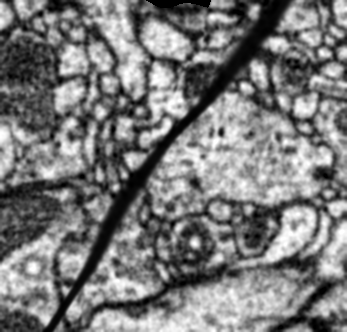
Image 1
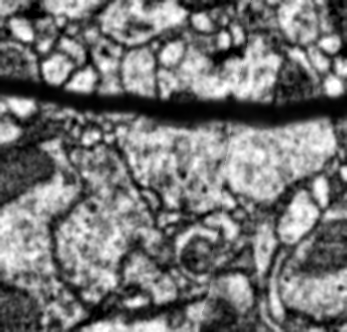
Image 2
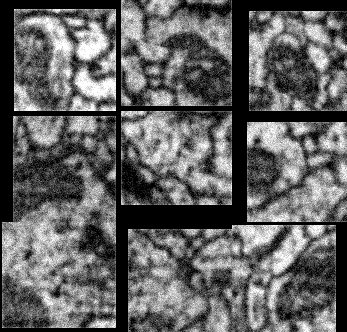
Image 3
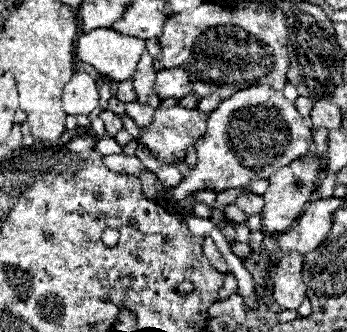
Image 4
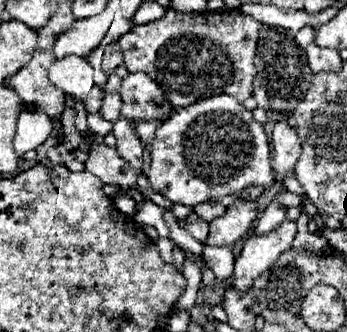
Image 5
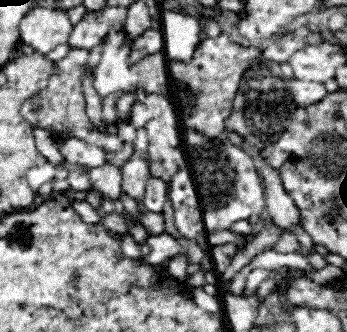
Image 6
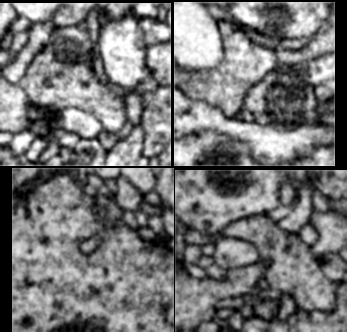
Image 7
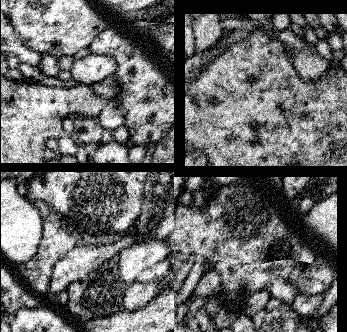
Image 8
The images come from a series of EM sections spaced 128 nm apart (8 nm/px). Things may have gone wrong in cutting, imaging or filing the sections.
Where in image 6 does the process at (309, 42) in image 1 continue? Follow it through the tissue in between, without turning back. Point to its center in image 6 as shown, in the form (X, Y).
(304, 93)

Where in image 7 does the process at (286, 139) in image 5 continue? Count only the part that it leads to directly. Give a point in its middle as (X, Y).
(335, 233)

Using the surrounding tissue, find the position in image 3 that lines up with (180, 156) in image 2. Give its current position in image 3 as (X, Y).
(192, 154)

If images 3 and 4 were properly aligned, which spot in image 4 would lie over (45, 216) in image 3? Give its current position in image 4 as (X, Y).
(49, 194)

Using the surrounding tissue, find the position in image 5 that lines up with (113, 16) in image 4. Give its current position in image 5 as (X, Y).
(73, 43)

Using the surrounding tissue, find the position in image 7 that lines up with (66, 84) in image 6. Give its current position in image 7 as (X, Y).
(62, 56)

